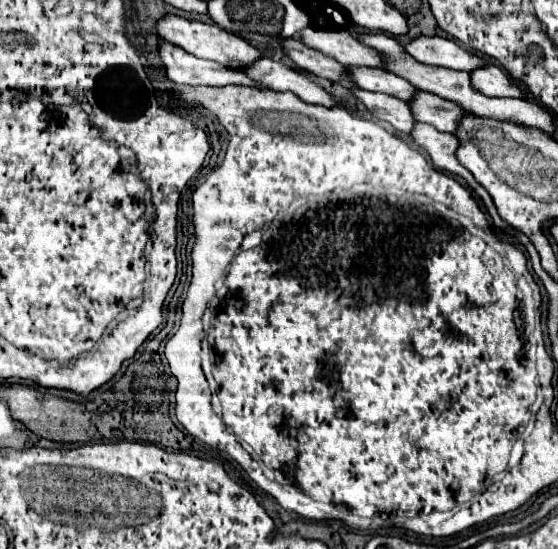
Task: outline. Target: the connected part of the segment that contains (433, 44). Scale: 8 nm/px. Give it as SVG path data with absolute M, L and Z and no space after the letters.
M414 37L412 41L406 43L406 51L420 63L428 65L440 65L448 69L460 69L460 71L470 71L476 69L478 65L486 65L478 55L462 49L450 39L444 37Z

